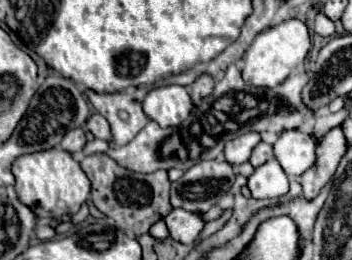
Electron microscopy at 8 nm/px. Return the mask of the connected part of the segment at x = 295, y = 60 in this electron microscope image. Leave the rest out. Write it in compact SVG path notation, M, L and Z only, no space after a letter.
M287 19L273 29L261 31L253 39L251 47L245 53L243 79L245 83L251 83L255 87L277 87L291 75L295 67L299 67L305 61L309 49L311 49L311 39L309 39L307 25L299 19Z

